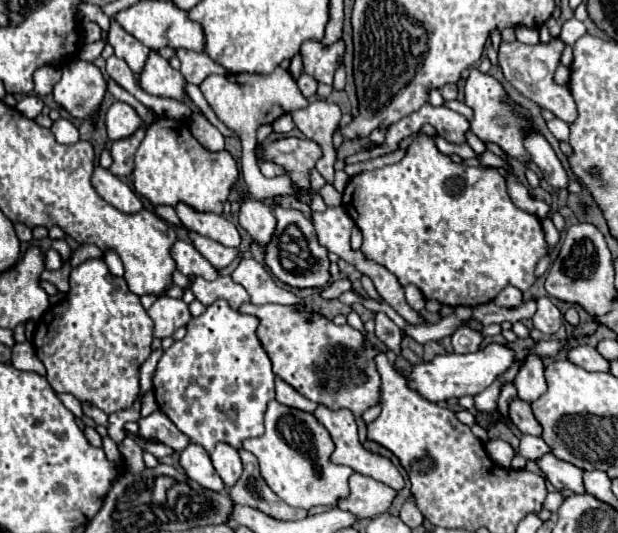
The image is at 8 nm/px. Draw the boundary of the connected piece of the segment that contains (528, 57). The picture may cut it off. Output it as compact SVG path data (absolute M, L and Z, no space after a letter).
M552 39L548 45L538 43L538 45L524 45L520 41L514 43L502 43L500 51L498 51L498 63L504 71L504 77L528 99L532 99L534 103L538 103L542 109L552 111L558 119L562 119L564 123L572 125L578 117L578 109L576 103L570 95L570 91L566 87L554 85L552 75L560 63L560 53L564 49L564 43L560 39Z

